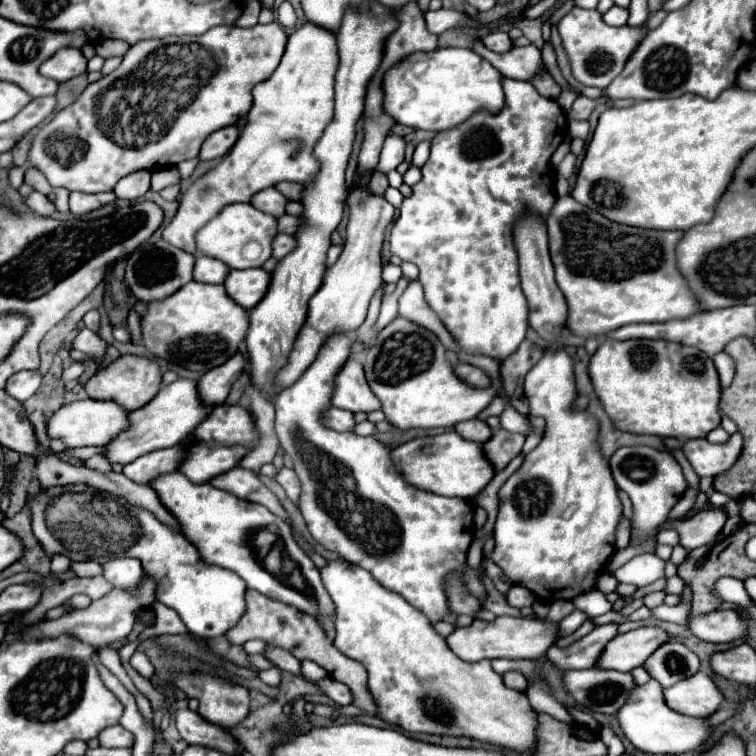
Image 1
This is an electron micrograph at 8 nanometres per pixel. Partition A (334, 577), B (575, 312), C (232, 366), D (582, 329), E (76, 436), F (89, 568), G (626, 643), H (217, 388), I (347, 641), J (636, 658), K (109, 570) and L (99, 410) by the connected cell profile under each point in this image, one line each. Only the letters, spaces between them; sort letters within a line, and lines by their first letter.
A I
B D
C H
E L
F
G J
K

